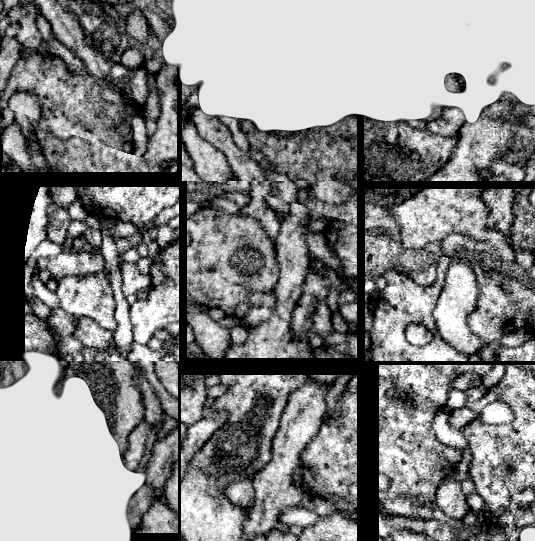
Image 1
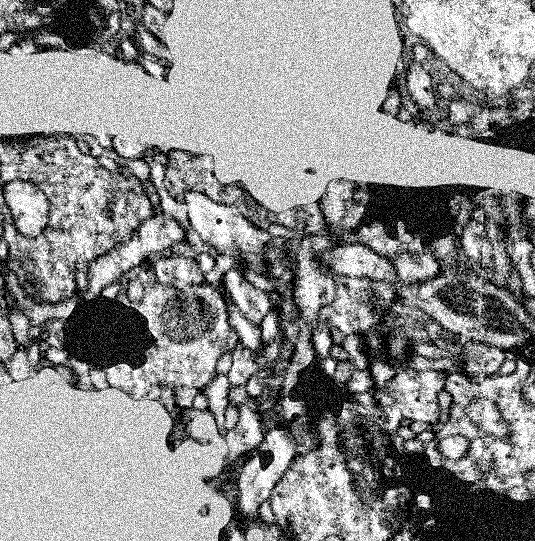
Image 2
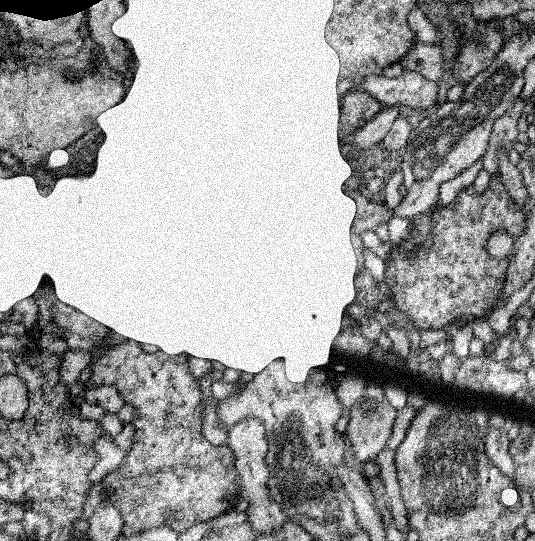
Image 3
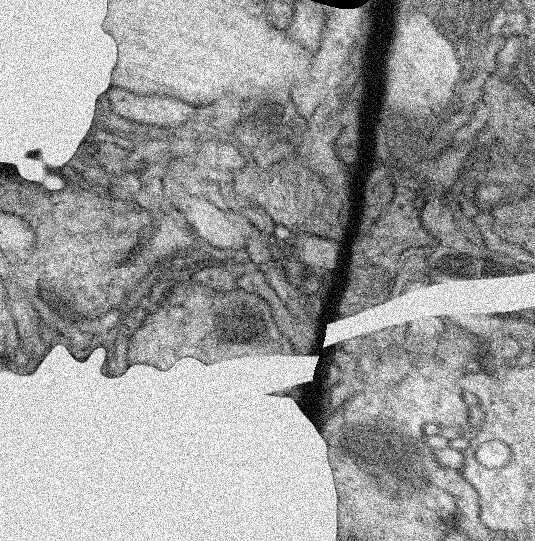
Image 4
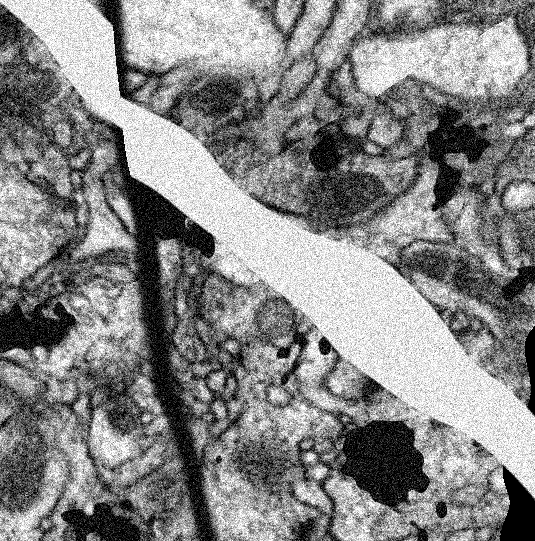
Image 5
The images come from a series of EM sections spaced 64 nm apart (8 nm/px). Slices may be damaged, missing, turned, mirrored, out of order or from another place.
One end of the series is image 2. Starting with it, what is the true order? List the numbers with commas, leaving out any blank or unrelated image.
2, 4, 5, 1, 3

